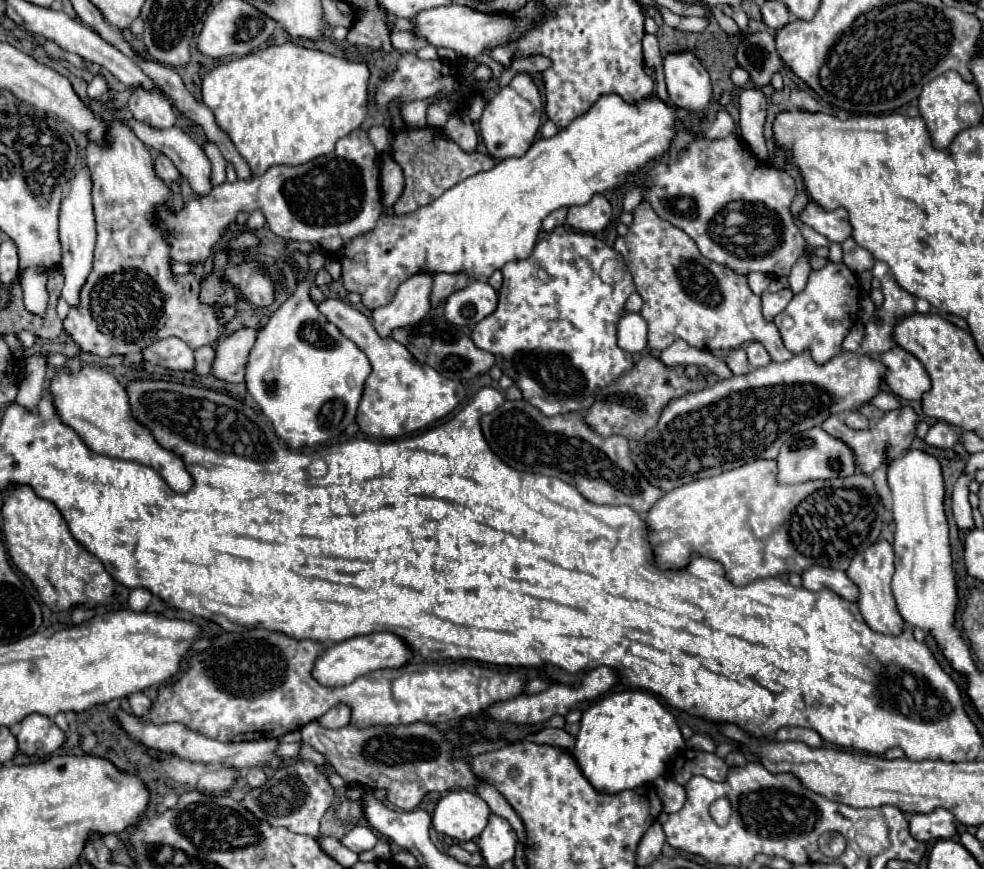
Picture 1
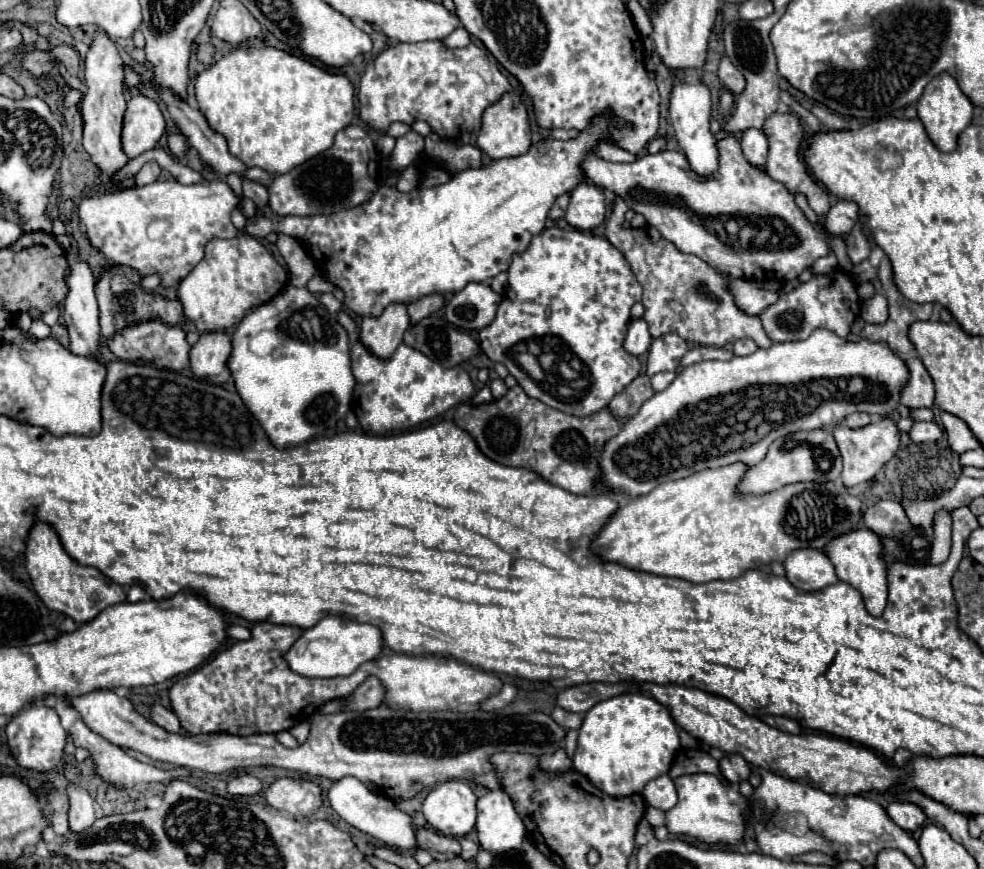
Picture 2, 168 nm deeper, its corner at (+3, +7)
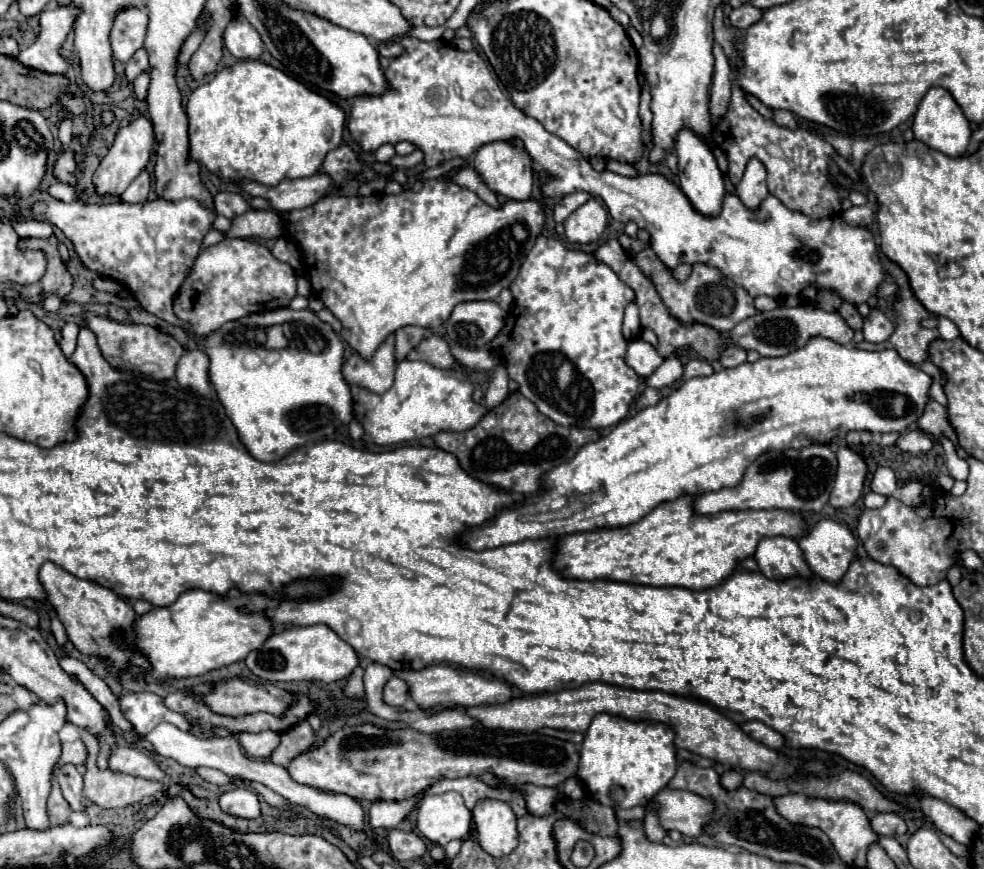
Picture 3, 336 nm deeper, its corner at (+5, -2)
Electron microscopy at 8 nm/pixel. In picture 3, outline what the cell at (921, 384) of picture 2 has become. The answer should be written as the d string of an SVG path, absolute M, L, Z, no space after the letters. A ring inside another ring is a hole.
M930 399L924 415L922 415L920 421L918 421L918 425L920 425L922 431L926 431L926 433L930 433L930 435L934 435L934 437L940 437L940 435L948 437L948 439L956 445L958 457L968 459L968 453L958 445L958 437L956 437L956 431L954 431L954 427L952 427L950 419L948 419L946 407L942 407L940 403L936 403L936 401Z

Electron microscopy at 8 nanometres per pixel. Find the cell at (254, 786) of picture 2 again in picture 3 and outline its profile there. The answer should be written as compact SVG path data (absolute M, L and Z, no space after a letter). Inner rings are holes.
M232 789L220 797L220 807L224 813L242 817L242 819L256 819L260 817L260 801L248 789Z

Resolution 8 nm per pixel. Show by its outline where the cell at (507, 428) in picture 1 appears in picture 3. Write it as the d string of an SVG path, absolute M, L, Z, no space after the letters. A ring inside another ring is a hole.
M516 391L510 393L500 407L490 409L476 427L464 433L438 433L434 437L434 445L452 453L470 477L510 495L534 495L540 491L540 479L546 471L560 461L572 459L580 447L596 439L600 439L598 431L562 427L542 415L532 401L524 399L524 395Z

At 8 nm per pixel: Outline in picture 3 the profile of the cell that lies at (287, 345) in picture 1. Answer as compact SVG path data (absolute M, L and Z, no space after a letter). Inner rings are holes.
M282 307L228 321L212 331L212 335L206 335L200 349L210 359L208 377L216 389L218 401L224 411L228 411L228 419L232 419L232 425L240 431L240 439L244 439L244 447L248 447L254 459L282 459L292 449L306 443L332 439L338 427L354 419L350 387L342 377L342 339L310 309L294 311ZM270 325L284 327L288 339L286 349L252 348L240 337L240 329L244 327Z

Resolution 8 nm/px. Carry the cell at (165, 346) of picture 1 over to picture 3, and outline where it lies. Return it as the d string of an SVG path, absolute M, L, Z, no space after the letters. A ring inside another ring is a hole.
M92 315L88 317L80 327L88 327L96 339L98 339L98 349L102 353L102 357L120 371L144 371L146 375L150 375L156 381L166 381L172 379L176 373L176 363L182 357L184 349L182 345L172 337L162 333L156 327L150 325L134 325L134 323L116 323L108 317L98 317Z

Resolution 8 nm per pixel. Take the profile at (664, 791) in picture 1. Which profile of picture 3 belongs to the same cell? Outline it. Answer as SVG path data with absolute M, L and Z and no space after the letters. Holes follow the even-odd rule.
M650 809L650 811L646 813L646 817L644 817L644 833L646 833L646 837L652 839L654 843L662 843L664 835L666 835L666 831L664 831L662 825L658 823L658 817L656 817L656 813L654 813L652 809Z

